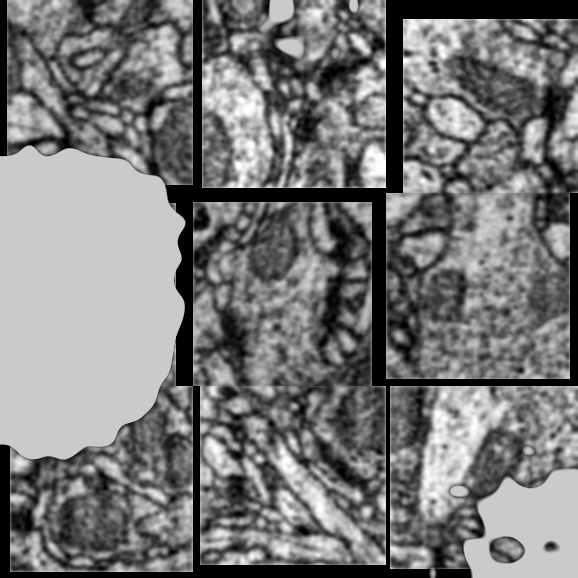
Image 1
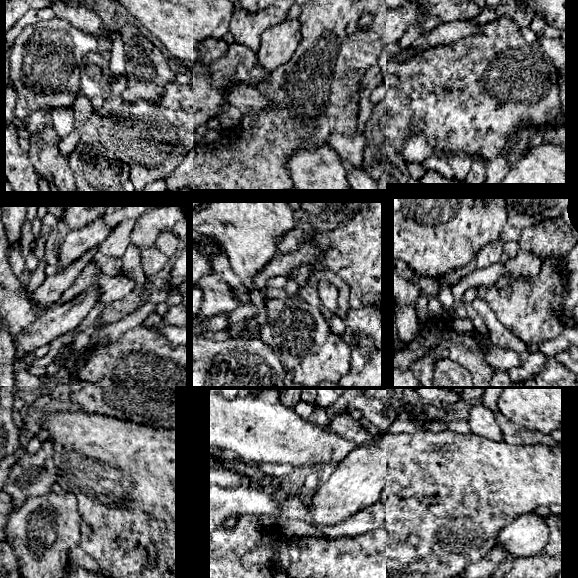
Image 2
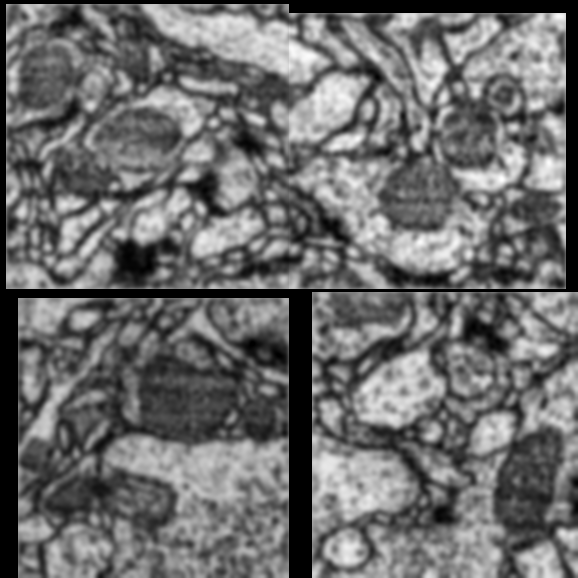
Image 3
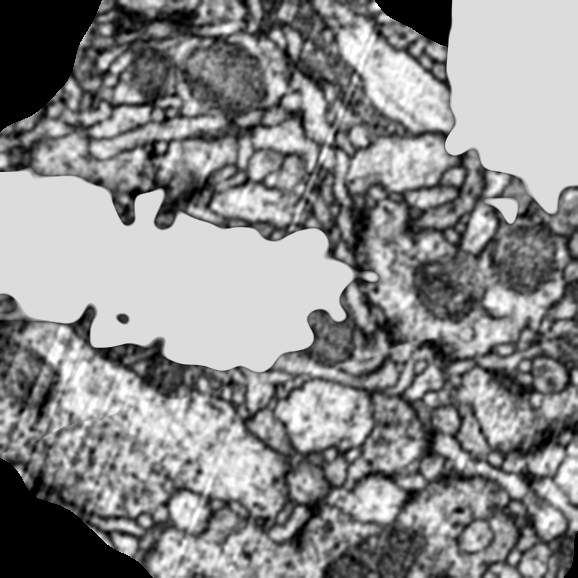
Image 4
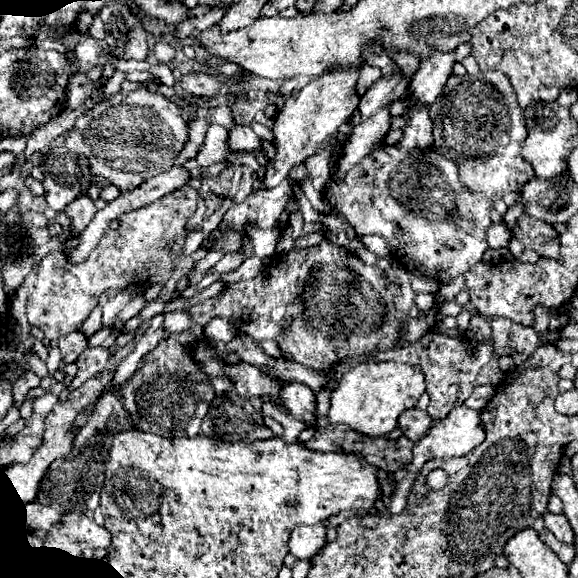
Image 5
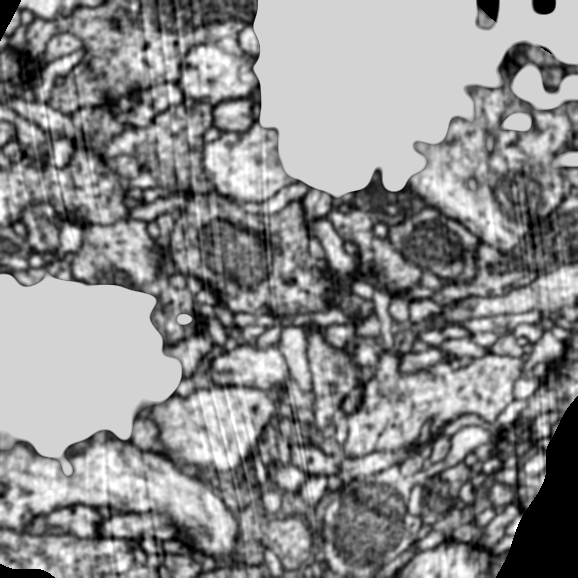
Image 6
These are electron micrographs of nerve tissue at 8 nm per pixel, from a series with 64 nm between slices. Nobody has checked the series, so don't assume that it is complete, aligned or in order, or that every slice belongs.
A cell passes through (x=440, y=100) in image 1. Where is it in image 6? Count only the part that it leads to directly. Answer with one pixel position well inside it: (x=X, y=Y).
(x=213, y=74)

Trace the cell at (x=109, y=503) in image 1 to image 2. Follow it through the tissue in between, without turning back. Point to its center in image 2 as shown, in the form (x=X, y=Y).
(x=44, y=64)

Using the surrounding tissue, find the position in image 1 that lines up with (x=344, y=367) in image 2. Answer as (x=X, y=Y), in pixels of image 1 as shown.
(x=163, y=31)

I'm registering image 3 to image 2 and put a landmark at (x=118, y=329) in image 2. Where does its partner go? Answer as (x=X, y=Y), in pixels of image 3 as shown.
(x=141, y=326)

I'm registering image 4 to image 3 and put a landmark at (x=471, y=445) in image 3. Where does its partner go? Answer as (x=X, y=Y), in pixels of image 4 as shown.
(x=355, y=501)

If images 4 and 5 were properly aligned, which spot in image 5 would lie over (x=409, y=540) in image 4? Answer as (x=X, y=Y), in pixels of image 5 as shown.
(x=512, y=438)

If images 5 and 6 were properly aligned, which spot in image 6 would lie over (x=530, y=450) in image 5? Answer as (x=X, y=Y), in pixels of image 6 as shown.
(x=140, y=15)

